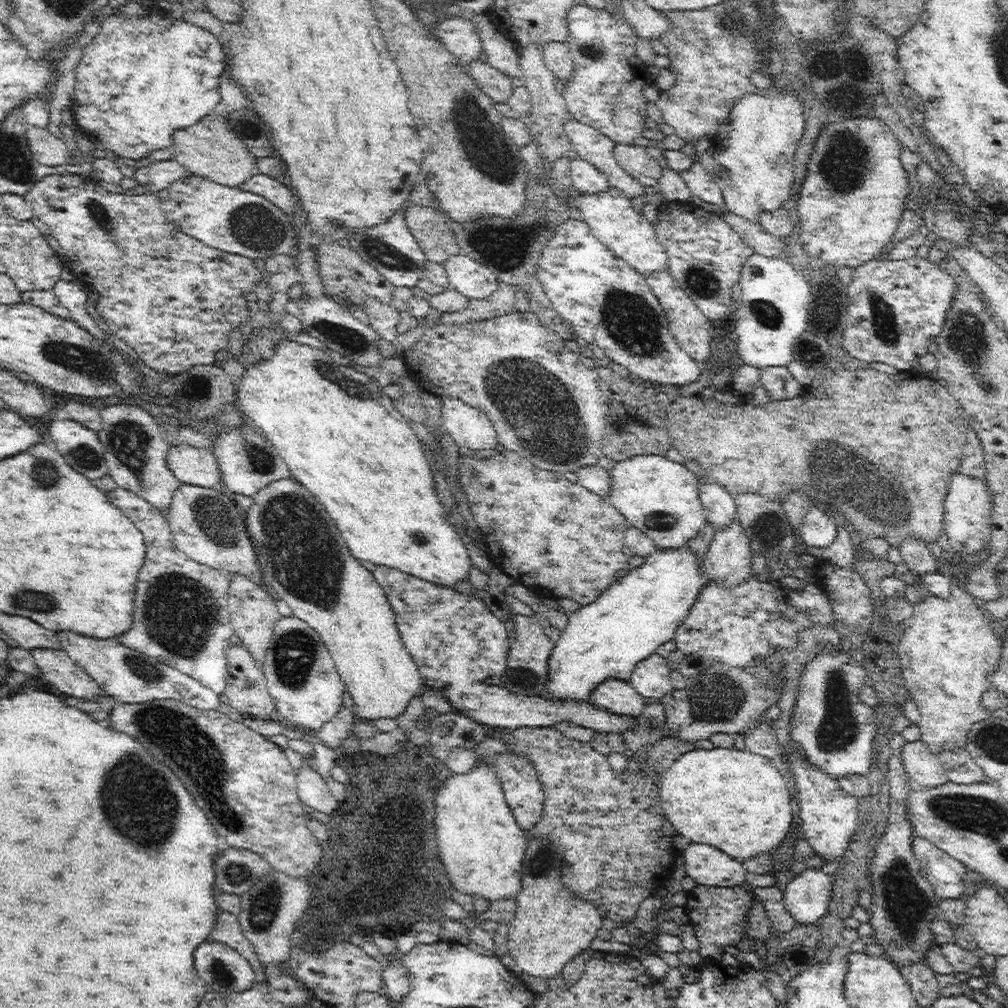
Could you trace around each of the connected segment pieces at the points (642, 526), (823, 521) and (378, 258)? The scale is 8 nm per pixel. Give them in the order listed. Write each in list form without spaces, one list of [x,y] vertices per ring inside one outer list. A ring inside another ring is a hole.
[[[644,455],[617,463],[609,472],[612,476],[609,501],[630,526],[646,533],[658,549],[683,548],[688,540],[706,528],[698,488],[701,482],[683,463],[673,462],[667,456]]]
[[[819,507],[811,509],[802,528],[802,540],[811,548],[826,548],[836,540],[838,528],[832,517],[827,517]]]
[[[394,213],[380,224],[350,230],[344,234],[342,242],[348,246],[348,249],[354,251],[365,264],[374,266],[374,269],[387,278],[388,282],[392,282],[394,286],[412,287],[423,277],[420,265],[422,260],[426,259],[424,259],[414,237],[406,228],[404,215]]]

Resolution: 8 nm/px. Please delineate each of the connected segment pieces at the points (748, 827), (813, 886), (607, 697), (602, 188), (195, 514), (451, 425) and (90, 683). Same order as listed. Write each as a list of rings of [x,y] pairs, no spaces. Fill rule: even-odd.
[[[694,748],[674,761],[660,785],[662,808],[679,834],[711,844],[736,860],[769,852],[792,822],[790,790],[770,758],[736,748]]]
[[[826,864],[820,870],[807,868],[786,885],[782,904],[794,924],[808,928],[827,914],[834,870],[834,864]]]
[[[607,680],[600,684],[595,692],[592,693],[590,704],[593,704],[593,706],[602,711],[612,713],[613,715],[630,717],[636,720],[638,716],[641,716],[642,710],[644,710],[644,707],[647,705],[644,699],[642,695],[634,690],[630,681]]]
[[[579,158],[569,163],[572,189],[584,195],[597,195],[606,192],[610,185],[606,177],[594,166]]]
[[[184,483],[174,492],[169,511],[169,527],[174,544],[190,559],[218,573],[226,574],[229,578],[240,574],[260,589],[269,590],[258,564],[255,541],[249,535],[246,511],[236,505],[234,495],[229,491]]]
[[[447,398],[441,406],[443,428],[453,440],[455,450],[490,450],[497,444],[497,434],[484,412],[460,400]]]
[[[32,649],[36,664],[42,676],[52,688],[64,693],[66,697],[79,698],[101,703],[106,694],[96,681],[78,666],[62,649]]]

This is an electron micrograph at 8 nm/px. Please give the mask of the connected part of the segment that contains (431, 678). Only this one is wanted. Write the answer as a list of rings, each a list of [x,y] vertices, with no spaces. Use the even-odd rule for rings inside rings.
[[[376,565],[371,573],[383,589],[386,601],[390,603],[402,644],[412,661],[416,663],[426,689],[440,689],[444,693],[446,684],[464,684],[464,688],[472,688],[472,684],[483,684],[485,679],[492,676],[501,677],[507,667],[511,640],[505,624],[492,614],[483,601],[472,599],[456,590],[439,588],[425,580],[384,565]]]

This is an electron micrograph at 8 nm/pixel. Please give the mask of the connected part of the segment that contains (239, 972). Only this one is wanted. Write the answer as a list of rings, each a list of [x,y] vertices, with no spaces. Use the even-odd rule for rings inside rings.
[[[209,939],[194,950],[194,964],[202,980],[217,992],[246,988],[254,982],[250,962],[224,942]]]

